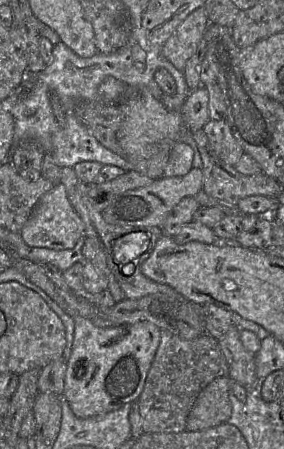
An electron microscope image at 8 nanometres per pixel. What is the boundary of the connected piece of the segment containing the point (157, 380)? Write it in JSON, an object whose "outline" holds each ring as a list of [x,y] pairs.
{"outline":[[[161,330],[159,347],[157,349],[157,352],[153,359],[152,365],[148,372],[144,389],[137,399],[140,415],[142,417],[143,432],[144,433],[160,433],[160,432],[179,433],[179,432],[186,430],[186,423],[187,423],[187,418],[188,418],[189,412],[190,412],[196,398],[198,397],[199,393],[215,378],[228,376],[228,373],[229,373],[229,367],[228,367],[227,361],[226,361],[221,349],[220,349],[219,342],[217,341],[217,339],[215,339],[208,333],[204,333],[203,335],[201,335],[195,339],[192,339],[192,340],[185,340],[185,339],[178,337],[177,335],[173,334],[172,332],[170,332],[168,330]]]}

